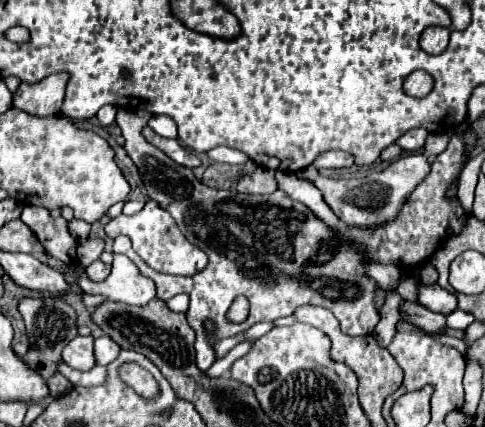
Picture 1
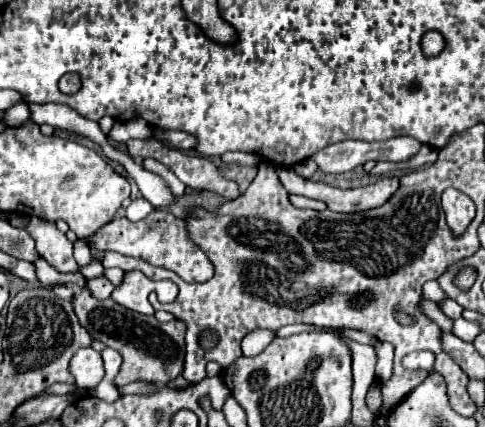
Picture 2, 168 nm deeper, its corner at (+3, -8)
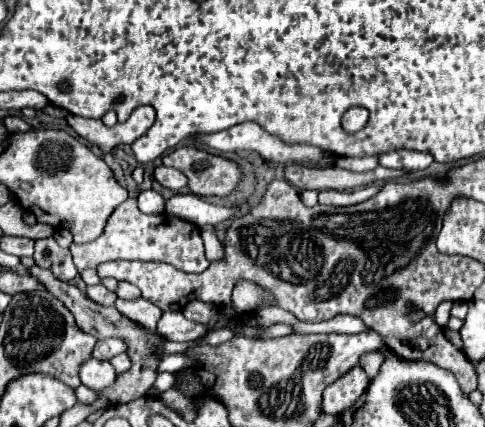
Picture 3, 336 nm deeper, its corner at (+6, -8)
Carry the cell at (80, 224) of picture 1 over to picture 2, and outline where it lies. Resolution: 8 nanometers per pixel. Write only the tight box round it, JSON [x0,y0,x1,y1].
[73,239,93,268]

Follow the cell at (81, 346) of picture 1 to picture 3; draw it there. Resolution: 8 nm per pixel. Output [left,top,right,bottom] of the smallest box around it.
[80,360,116,392]

